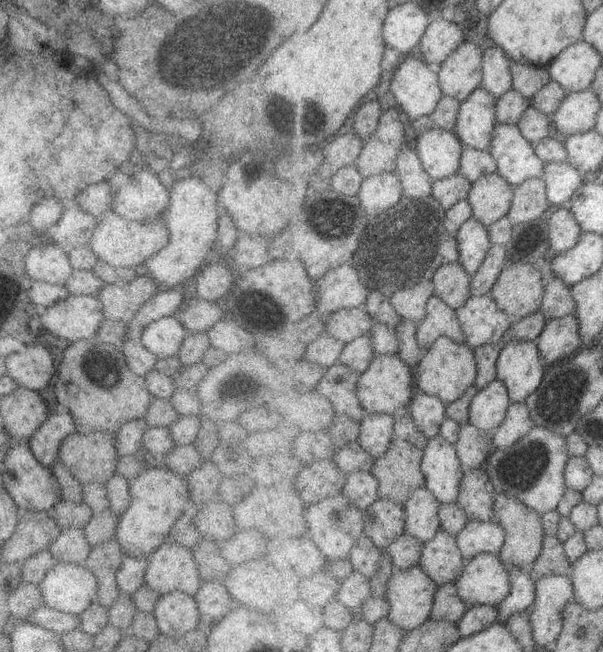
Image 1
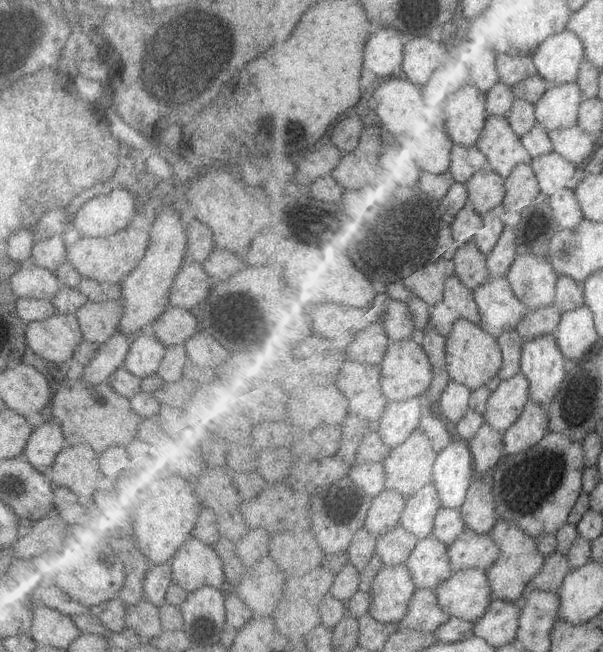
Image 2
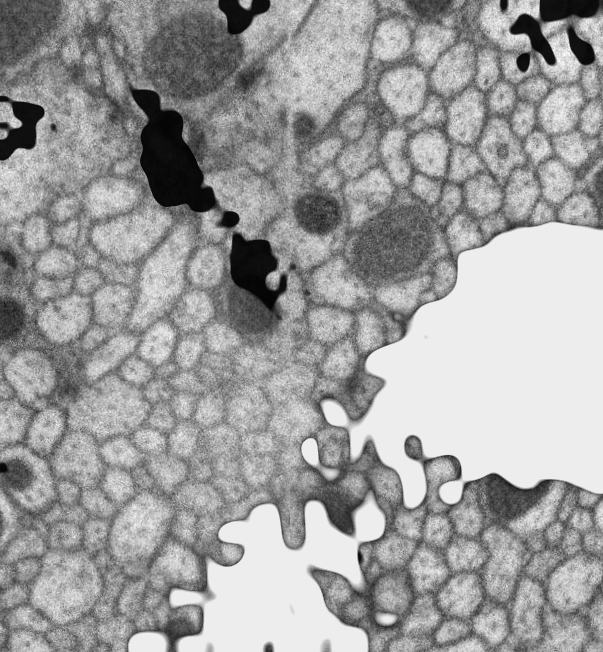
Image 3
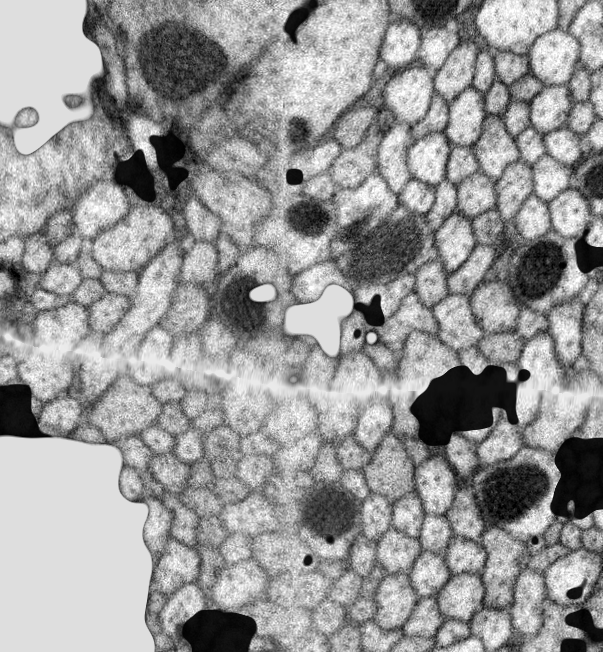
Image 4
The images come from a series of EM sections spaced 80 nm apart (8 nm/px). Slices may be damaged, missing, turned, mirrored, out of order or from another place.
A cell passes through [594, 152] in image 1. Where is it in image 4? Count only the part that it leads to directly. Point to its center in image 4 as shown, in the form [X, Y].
[564, 145]

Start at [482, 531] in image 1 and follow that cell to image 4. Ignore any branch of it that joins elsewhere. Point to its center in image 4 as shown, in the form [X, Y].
[466, 556]

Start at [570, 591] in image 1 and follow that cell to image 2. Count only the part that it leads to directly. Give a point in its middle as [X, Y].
[542, 614]

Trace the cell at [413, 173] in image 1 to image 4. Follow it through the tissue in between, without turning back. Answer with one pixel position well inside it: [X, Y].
[396, 143]

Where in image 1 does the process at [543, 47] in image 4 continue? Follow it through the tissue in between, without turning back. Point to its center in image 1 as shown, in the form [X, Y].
[575, 70]

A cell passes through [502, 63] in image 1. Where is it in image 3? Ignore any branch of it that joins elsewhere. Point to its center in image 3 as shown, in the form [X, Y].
[489, 60]

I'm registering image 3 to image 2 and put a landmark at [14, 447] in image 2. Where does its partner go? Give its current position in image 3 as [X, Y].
[17, 437]

